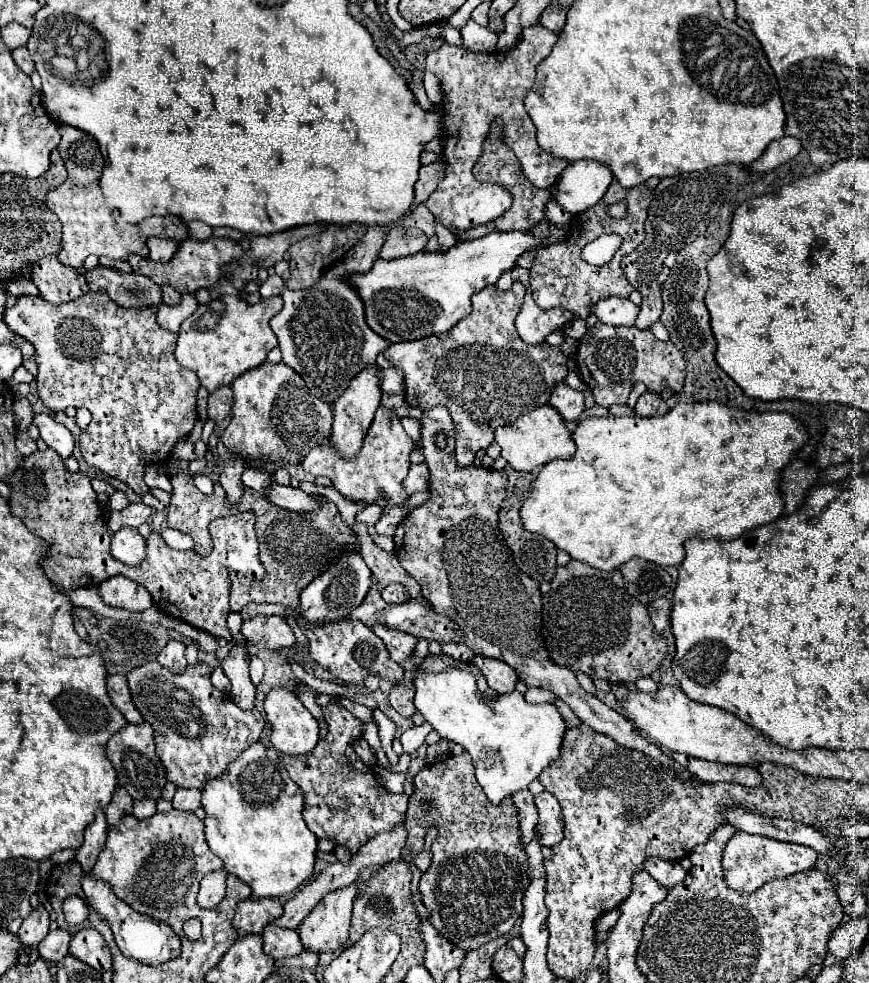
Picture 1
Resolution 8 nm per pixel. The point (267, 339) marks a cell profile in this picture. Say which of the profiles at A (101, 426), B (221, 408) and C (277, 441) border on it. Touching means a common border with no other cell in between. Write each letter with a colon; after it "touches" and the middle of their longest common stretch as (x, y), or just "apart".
A: touches (183, 365)
B: touches (220, 387)
C: touches (246, 371)

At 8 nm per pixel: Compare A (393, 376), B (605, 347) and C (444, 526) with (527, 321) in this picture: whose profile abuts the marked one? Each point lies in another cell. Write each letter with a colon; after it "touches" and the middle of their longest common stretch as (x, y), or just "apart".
A: apart
B: apart
C: apart

